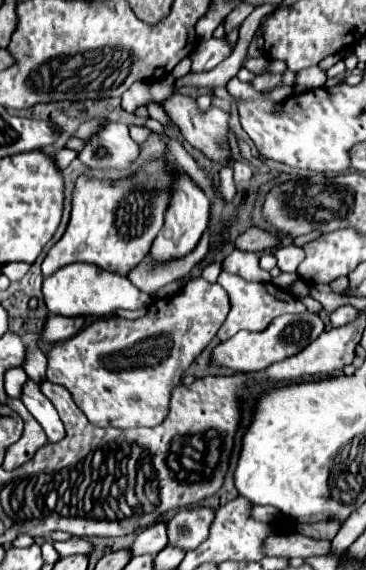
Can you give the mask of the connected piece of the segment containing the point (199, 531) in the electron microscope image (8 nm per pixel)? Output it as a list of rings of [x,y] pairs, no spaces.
[[[194,506],[182,508],[168,522],[168,538],[170,546],[182,546],[184,550],[192,550],[208,538],[210,524],[214,520],[214,510],[210,506]]]

